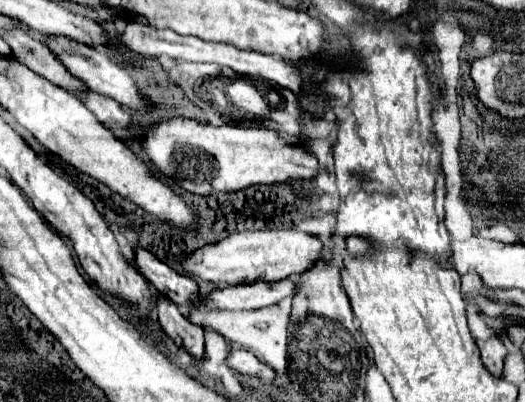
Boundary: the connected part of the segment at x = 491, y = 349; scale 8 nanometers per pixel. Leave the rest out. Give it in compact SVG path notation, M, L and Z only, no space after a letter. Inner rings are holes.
M491 336L489 340L477 340L477 346L481 350L481 360L485 364L485 368L501 378L503 376L503 364L505 364L505 356L507 356L507 348L505 344L497 338L497 336Z

